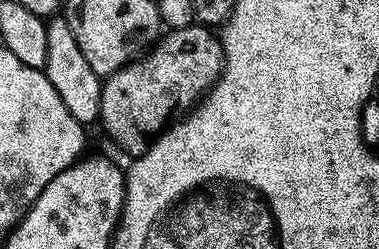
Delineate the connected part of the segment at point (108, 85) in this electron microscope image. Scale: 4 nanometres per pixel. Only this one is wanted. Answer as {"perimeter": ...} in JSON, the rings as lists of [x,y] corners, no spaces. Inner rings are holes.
{"perimeter":[[[194,22],[188,24],[186,28],[175,28],[169,31],[166,31],[164,35],[160,37],[152,45],[153,48],[150,50],[146,56],[138,55],[136,58],[130,59],[129,63],[122,66],[118,72],[112,72],[109,76],[104,77],[102,86],[101,86],[101,114],[99,117],[99,124],[102,124],[105,127],[105,132],[122,148],[125,152],[133,152],[132,154],[140,154],[149,147],[151,141],[174,119],[173,112],[180,113],[182,110],[189,110],[194,107],[208,93],[209,89],[212,88],[213,84],[221,77],[221,68],[225,65],[225,52],[221,49],[221,41],[216,35],[213,36],[208,27],[202,26],[200,23]]]}

